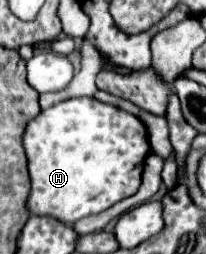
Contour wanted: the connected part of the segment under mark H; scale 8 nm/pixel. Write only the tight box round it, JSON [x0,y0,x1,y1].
[24,96,150,224]

